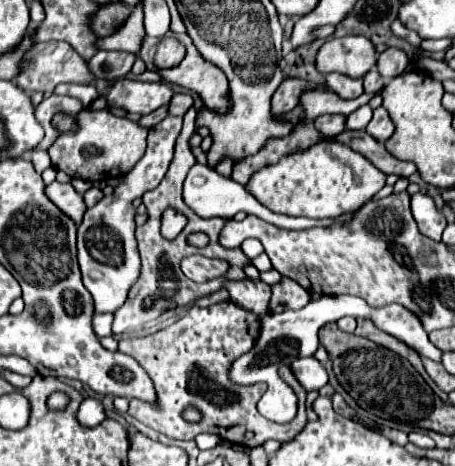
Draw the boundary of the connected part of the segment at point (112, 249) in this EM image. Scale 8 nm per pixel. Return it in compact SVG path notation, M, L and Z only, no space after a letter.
M168 116L160 126L154 126L148 134L148 148L140 162L122 176L122 184L116 186L114 194L104 196L96 206L88 208L78 228L78 262L82 266L82 280L88 292L94 296L94 312L116 312L132 284L140 274L140 256L134 238L134 200L142 198L144 192L154 190L168 172L174 156L174 142L182 130L182 118Z

